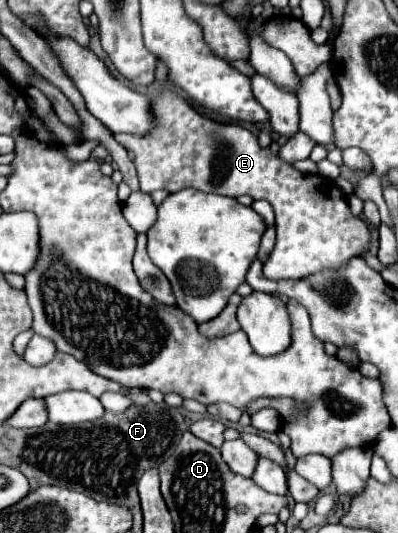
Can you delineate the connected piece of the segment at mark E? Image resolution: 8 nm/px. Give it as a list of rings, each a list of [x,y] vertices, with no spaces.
[[[159,90],[153,98],[153,114],[157,126],[147,136],[133,136],[133,134],[115,134],[117,142],[125,146],[133,154],[133,162],[139,174],[141,190],[151,194],[153,190],[167,190],[179,192],[183,188],[195,188],[199,192],[213,192],[221,196],[251,196],[251,198],[265,198],[275,210],[275,228],[277,228],[277,242],[263,266],[263,274],[271,280],[283,278],[305,278],[309,274],[319,272],[321,268],[339,268],[347,262],[347,258],[359,256],[363,250],[369,248],[369,228],[361,218],[355,218],[349,210],[345,194],[337,188],[337,184],[323,176],[311,176],[295,170],[287,162],[279,162],[279,156],[273,154],[269,148],[263,150],[257,138],[237,124],[219,124],[211,118],[197,114],[185,100],[179,96]]]

